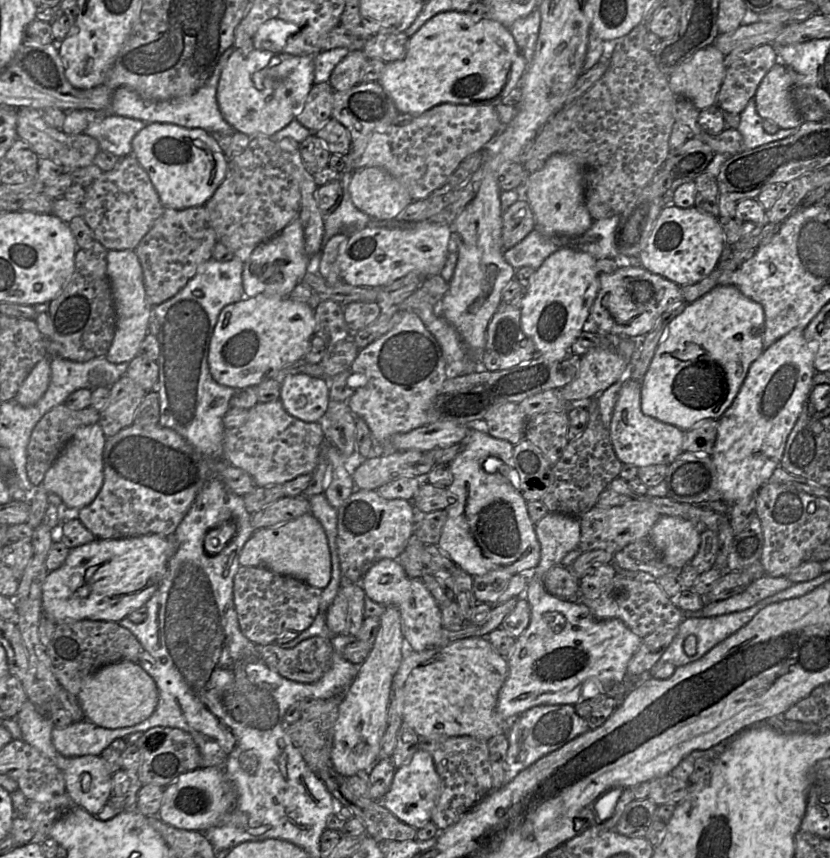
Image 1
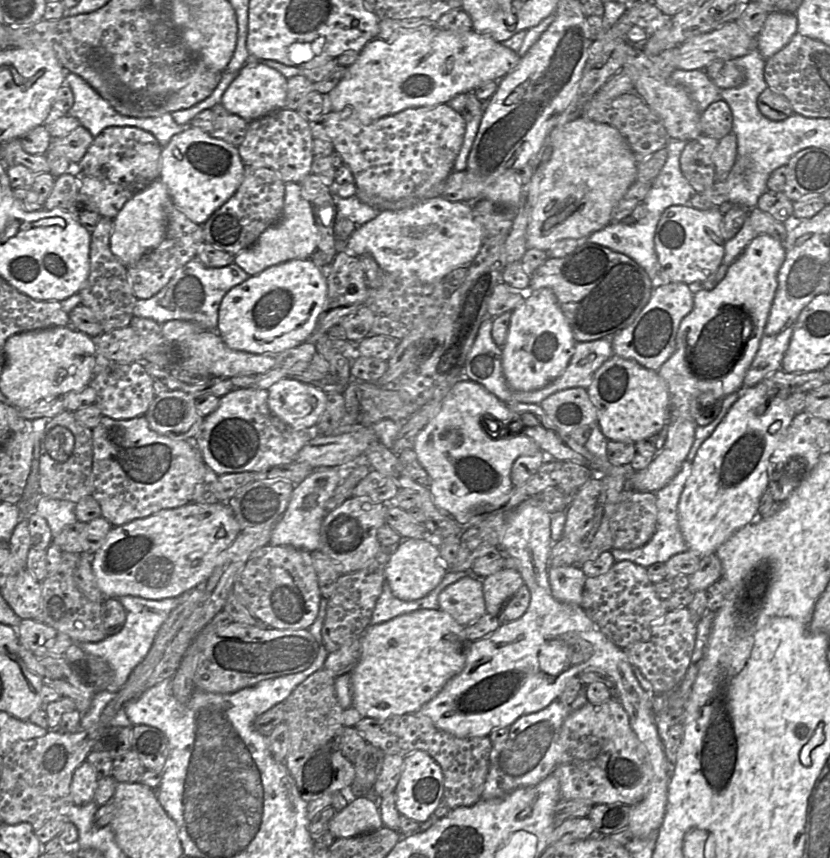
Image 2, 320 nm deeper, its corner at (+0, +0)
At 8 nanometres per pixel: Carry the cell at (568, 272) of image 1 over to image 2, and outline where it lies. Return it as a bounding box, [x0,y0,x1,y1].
[502,288,576,391]

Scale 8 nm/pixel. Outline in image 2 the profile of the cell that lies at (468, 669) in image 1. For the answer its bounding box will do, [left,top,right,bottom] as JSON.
[350,609,471,719]

